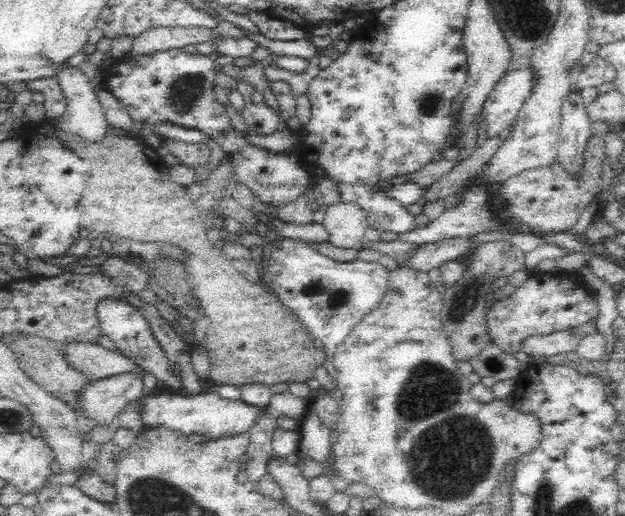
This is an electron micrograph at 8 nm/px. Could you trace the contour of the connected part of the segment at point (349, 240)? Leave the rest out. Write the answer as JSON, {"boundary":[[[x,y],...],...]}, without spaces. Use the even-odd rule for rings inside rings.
{"boundary":[[[337,202],[330,205],[322,221],[327,230],[327,239],[332,246],[355,248],[364,240],[367,227],[366,213],[358,204]]]}

